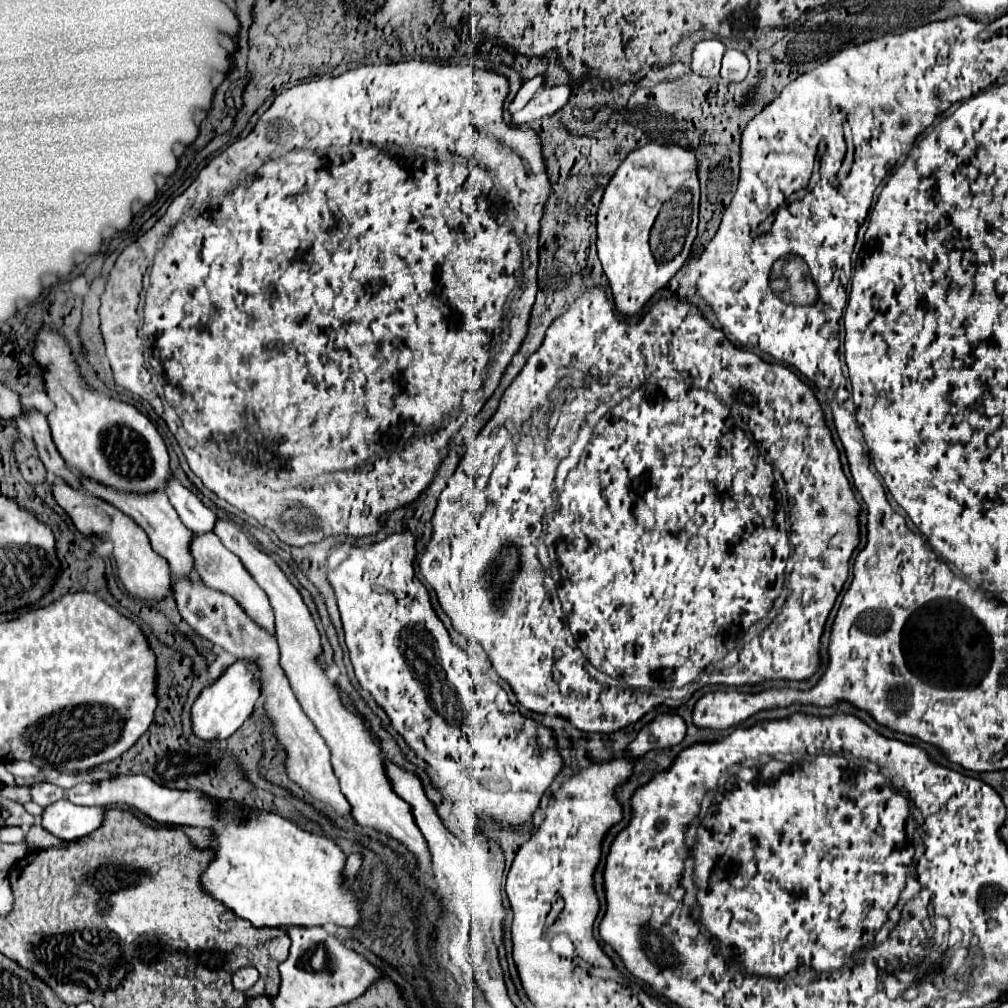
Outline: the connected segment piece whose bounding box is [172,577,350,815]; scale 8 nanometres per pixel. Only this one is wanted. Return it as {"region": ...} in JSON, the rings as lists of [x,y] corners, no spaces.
{"region":[[[184,577],[184,579],[172,579],[172,595],[176,599],[178,611],[184,617],[184,621],[200,633],[204,639],[208,639],[212,645],[222,647],[228,653],[234,653],[238,659],[248,659],[248,661],[258,661],[260,673],[262,673],[262,697],[264,697],[264,707],[268,711],[268,717],[274,725],[274,733],[284,747],[288,761],[288,777],[298,783],[302,789],[306,789],[312,797],[326,801],[332,805],[338,813],[346,815],[350,811],[350,803],[340,791],[338,779],[334,775],[334,769],[330,765],[330,749],[326,747],[324,739],[314,731],[312,721],[306,717],[302,707],[298,705],[298,699],[294,697],[290,683],[280,667],[280,651],[276,637],[272,633],[266,633],[252,617],[244,613],[244,609],[238,605],[234,597],[228,593],[216,591],[206,587],[200,579]]]}

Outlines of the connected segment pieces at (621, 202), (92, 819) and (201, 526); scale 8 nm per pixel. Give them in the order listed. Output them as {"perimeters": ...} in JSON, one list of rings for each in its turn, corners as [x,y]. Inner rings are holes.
{"perimeters":[[[[648,143],[642,149],[628,153],[628,157],[622,161],[614,177],[610,179],[596,213],[598,257],[602,261],[604,273],[608,275],[616,309],[622,315],[630,317],[640,313],[642,307],[650,301],[650,297],[658,289],[662,289],[684,265],[692,249],[692,243],[696,239],[696,217],[686,235],[684,249],[668,263],[660,263],[654,259],[648,245],[648,235],[656,215],[660,213],[662,203],[668,201],[674,193],[678,193],[682,187],[688,187],[698,195],[700,183],[698,183],[696,169],[698,169],[698,159],[694,149],[680,147],[680,145]]],[[[62,799],[46,807],[42,827],[64,841],[76,841],[102,827],[106,807],[78,807]]],[[[174,475],[168,479],[168,483],[164,485],[164,491],[172,503],[172,507],[176,509],[176,513],[180,515],[182,523],[194,531],[194,533],[208,533],[214,529],[216,523],[216,515],[212,509],[208,509],[196,493],[192,493],[190,489],[186,489]]]]}

